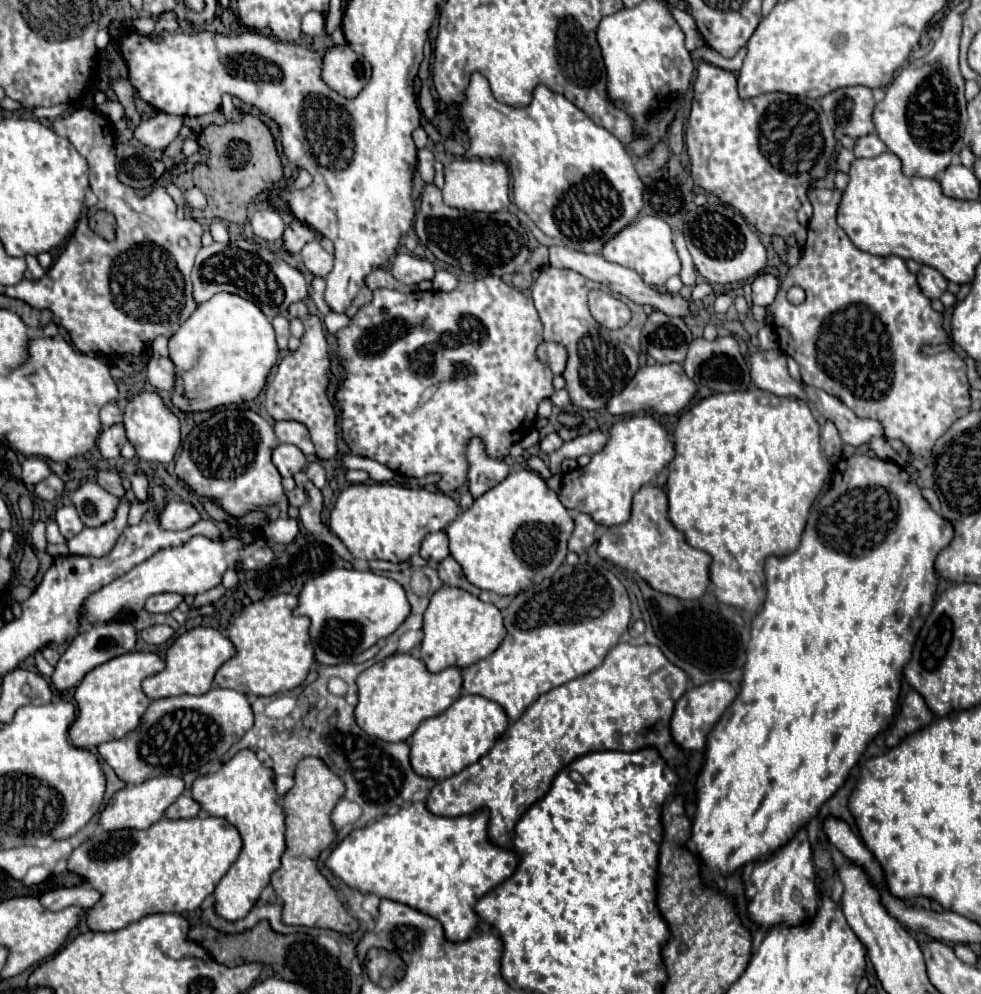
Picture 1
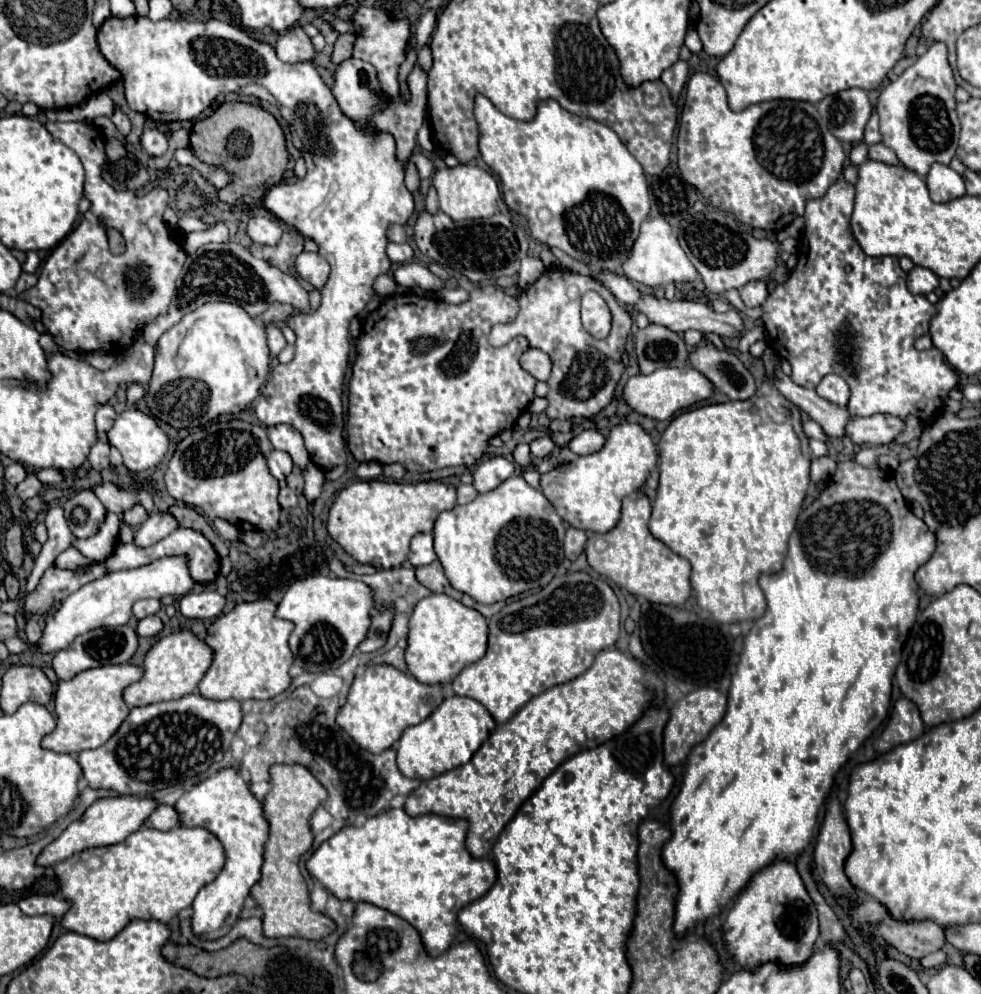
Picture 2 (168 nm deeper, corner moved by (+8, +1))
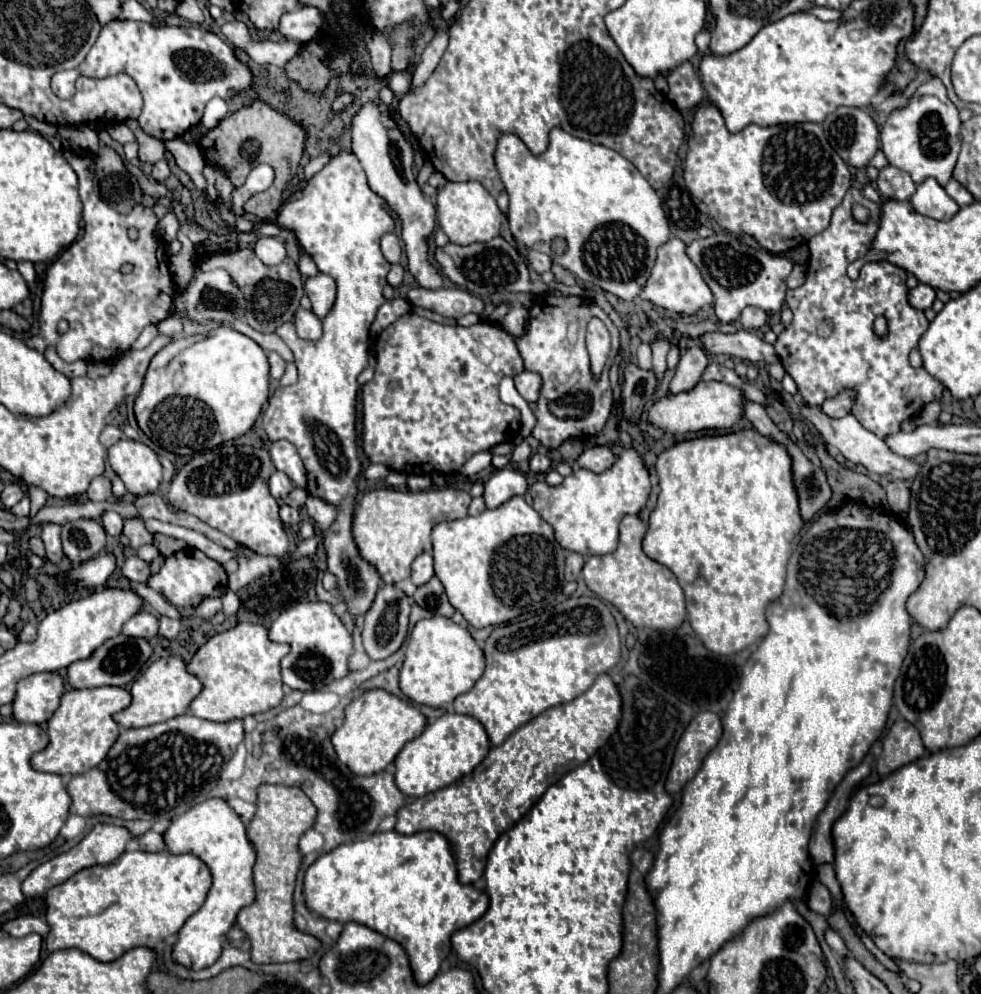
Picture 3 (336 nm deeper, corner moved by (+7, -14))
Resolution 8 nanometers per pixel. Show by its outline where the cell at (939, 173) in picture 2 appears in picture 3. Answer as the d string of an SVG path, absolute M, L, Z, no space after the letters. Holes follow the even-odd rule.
M925 179L911 197L911 205L917 213L931 219L951 219L959 205L945 193L935 179Z

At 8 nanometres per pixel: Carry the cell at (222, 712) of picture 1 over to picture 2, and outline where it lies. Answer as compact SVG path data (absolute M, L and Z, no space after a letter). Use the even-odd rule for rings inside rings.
M188 694L180 700L132 708L130 718L108 742L94 750L82 750L78 762L90 788L110 788L118 794L154 794L198 776L212 762L222 760L240 724L238 700L210 700L202 694Z

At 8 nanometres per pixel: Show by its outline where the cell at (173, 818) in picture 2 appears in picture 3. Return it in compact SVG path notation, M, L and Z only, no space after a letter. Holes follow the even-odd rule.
M147 831L145 835L139 837L139 849L141 851L149 851L149 853L159 853L159 851L165 851L165 843L163 843L163 837L155 831Z

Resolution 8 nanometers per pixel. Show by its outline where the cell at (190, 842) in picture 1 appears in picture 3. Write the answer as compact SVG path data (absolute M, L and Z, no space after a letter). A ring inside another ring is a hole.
M165 851L123 853L107 865L95 865L75 873L71 879L47 893L45 921L49 925L49 935L45 937L45 947L47 951L79 949L97 961L115 961L129 949L147 947L147 941L163 941L165 937L177 933L185 919L189 919L189 915L201 907L205 901L205 891L209 891L209 869L195 855L173 855Z

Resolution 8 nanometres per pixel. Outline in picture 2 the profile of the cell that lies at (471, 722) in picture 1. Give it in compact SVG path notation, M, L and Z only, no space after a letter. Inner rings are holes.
M466 696L446 698L424 722L404 730L396 750L398 768L406 778L428 780L440 776L452 768L466 764L482 746L482 742L490 736L492 728L496 728L494 718L478 700Z

